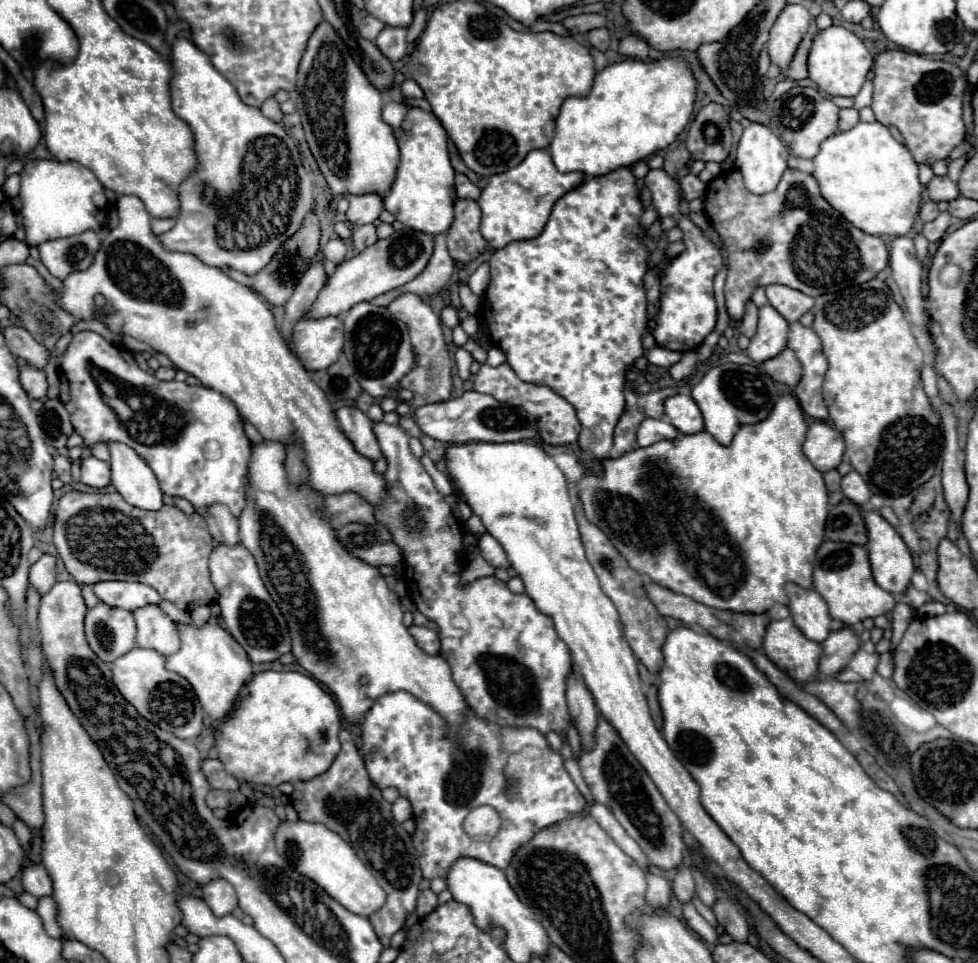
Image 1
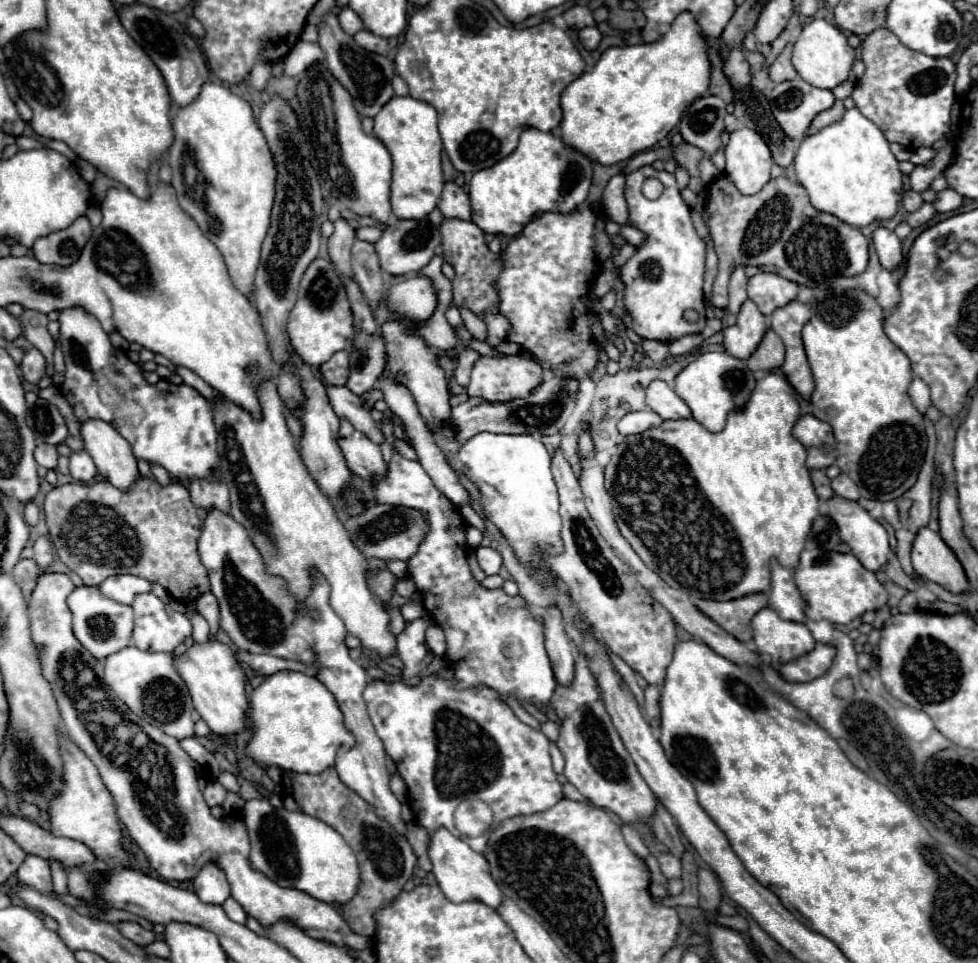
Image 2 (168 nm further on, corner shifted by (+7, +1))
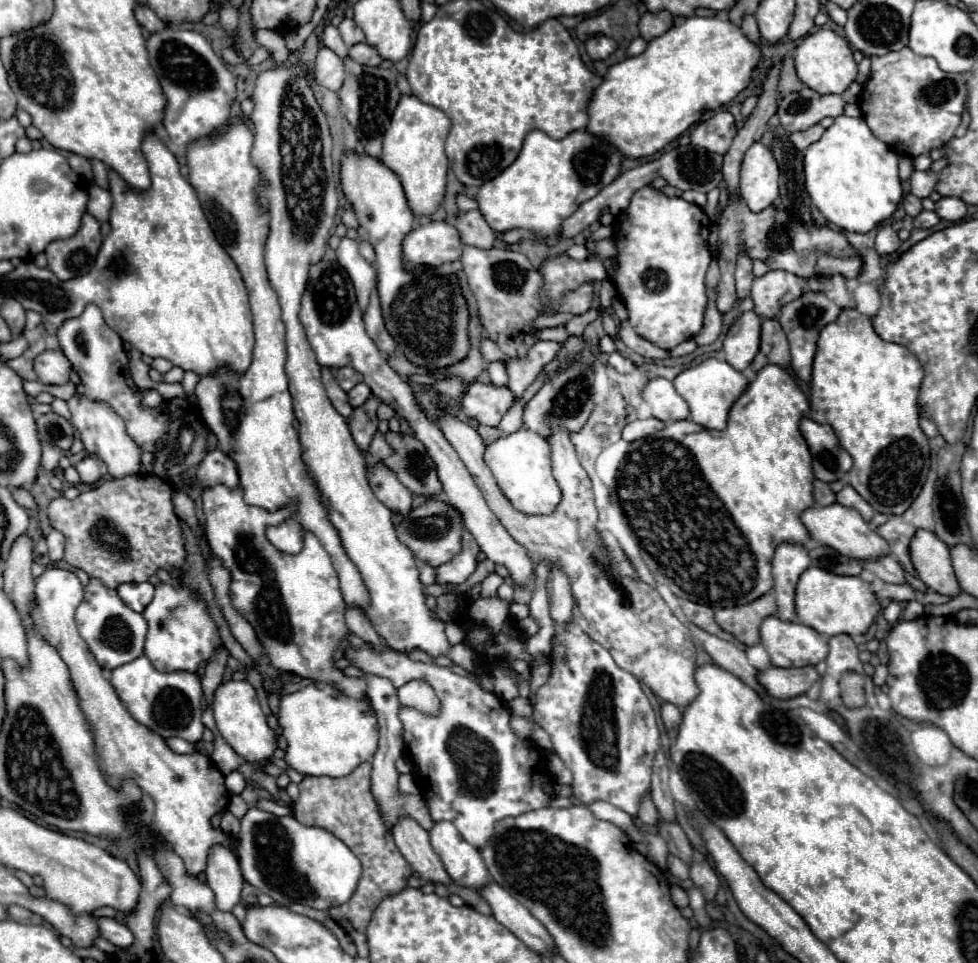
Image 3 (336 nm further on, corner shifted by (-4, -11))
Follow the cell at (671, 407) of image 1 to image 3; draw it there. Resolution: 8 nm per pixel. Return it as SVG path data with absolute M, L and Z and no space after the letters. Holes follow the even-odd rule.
M652 379L644 389L644 401L650 403L652 415L664 423L690 419L686 401L676 393L668 379Z

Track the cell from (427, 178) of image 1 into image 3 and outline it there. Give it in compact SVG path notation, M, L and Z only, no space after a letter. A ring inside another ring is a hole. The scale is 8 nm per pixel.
M404 95L392 115L392 123L384 135L382 163L390 167L402 181L408 207L416 217L428 217L438 211L444 201L448 157L444 153L444 143L450 131L450 119L438 107L418 101L414 95Z

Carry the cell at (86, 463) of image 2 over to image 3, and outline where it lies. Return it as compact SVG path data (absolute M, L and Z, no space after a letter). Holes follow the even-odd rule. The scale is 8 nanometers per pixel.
M90 457L82 459L82 461L76 465L76 471L80 473L82 483L88 483L88 485L96 483L96 481L102 477L102 467L100 467L100 463L98 463L96 459L90 459Z

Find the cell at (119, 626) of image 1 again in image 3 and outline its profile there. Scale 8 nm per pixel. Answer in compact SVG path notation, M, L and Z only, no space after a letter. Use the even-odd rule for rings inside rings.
M90 579L90 583L84 587L84 601L76 609L76 623L82 639L88 643L92 655L104 669L116 669L124 663L130 663L144 651L146 619L128 609L122 599L118 599L118 593L102 587L98 579Z

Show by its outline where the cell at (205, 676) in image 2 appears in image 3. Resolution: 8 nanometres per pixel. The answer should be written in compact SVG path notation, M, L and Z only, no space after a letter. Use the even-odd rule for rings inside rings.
M232 679L228 683L218 685L218 689L214 691L214 699L212 699L212 711L214 711L216 727L222 735L222 739L238 755L242 755L250 763L262 763L262 761L270 759L270 755L276 749L276 735L268 727L266 717L264 717L264 713L260 709L260 703L256 699L256 691L250 683Z

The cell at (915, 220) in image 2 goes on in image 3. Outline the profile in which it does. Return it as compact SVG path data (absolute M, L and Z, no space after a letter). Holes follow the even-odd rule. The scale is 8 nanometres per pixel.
M922 211L922 215L914 217L914 227L916 229L930 229L934 225L938 225L940 217L934 211Z

